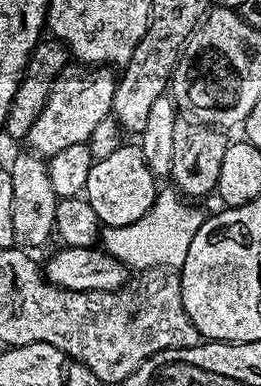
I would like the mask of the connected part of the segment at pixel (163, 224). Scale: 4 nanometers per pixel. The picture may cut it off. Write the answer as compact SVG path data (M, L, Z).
M159 190L152 209L148 209L140 221L123 227L106 227L101 232L101 246L127 269L180 269L184 265L184 257L188 257L188 245L192 245L192 237L196 237L196 229L200 229L204 215L177 190L169 190Z

